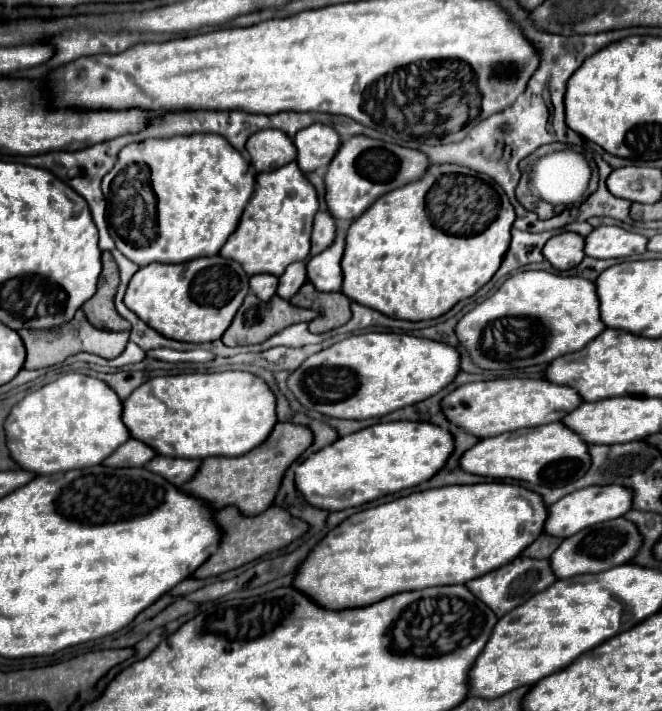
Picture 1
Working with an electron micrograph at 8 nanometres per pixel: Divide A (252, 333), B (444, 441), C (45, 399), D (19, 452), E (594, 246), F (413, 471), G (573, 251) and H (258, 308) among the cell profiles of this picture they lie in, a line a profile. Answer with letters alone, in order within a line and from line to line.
A H
B F
C D
E
G

